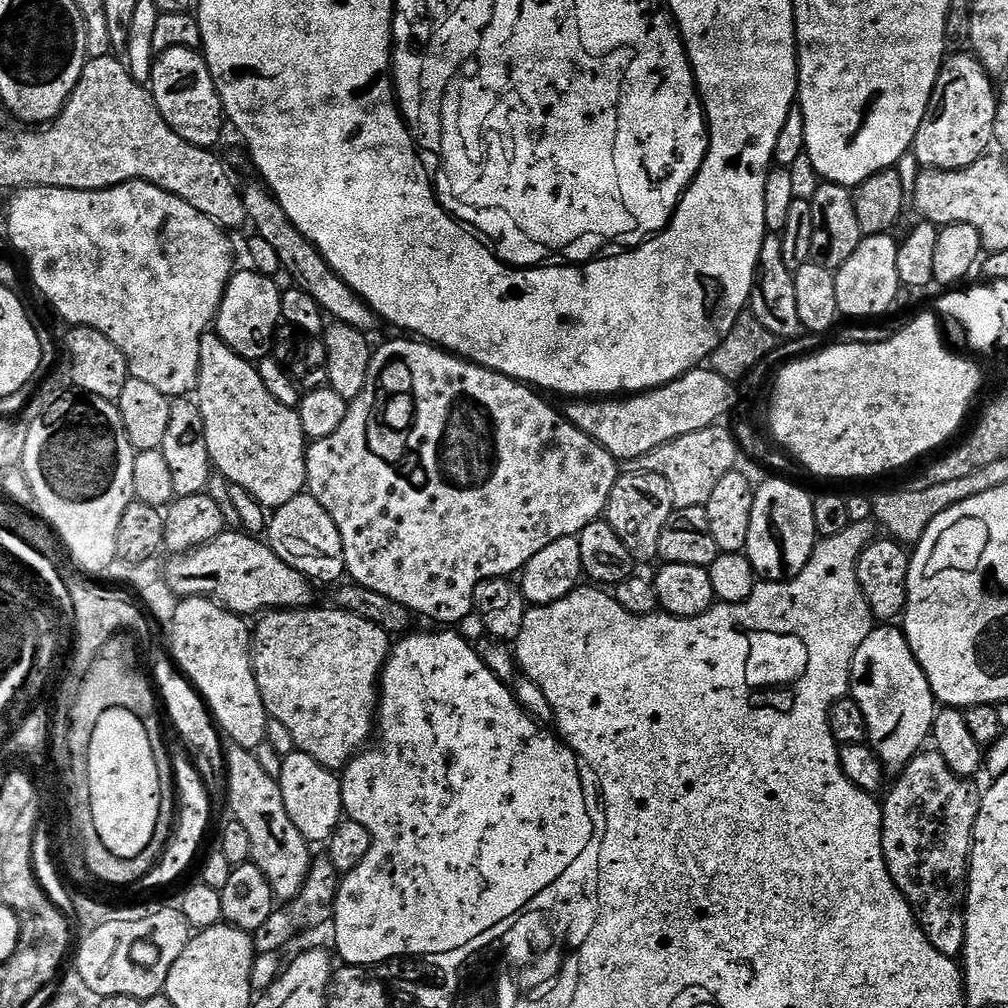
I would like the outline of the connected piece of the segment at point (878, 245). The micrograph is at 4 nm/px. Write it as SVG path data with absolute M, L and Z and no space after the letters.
M892 234L883 236L864 236L858 250L846 258L841 268L835 269L836 289L838 290L838 310L841 317L852 318L880 318L887 308L891 309L895 302L895 295L900 288L898 278L898 250L897 237Z

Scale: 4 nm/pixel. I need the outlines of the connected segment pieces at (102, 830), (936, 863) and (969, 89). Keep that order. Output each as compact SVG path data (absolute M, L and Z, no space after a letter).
M115 708L114 710L106 710L102 714L102 718L98 718L98 726L94 726L94 734L90 738L90 742L86 746L88 752L88 769L86 775L90 782L90 806L94 814L94 826L98 838L104 844L104 851L114 854L123 860L134 858L138 854L142 854L146 850L146 846L150 846L150 838L154 838L154 826L158 826L158 814L160 813L160 779L158 778L158 766L154 762L154 750L150 746L150 738L148 732L144 729L144 722L130 714L130 710L122 710Z
M921 750L903 765L900 777L896 780L896 785L892 789L887 789L888 797L882 800L884 817L882 818L882 850L886 858L886 866L890 878L898 886L900 893L906 898L906 902L912 907L916 913L916 921L920 923L920 929L926 934L926 938L930 938L930 942L934 946L934 950L938 950L942 954L953 958L959 957L964 951L964 902L966 899L966 885L968 883L968 855L972 853L972 831L976 825L978 818L978 810L980 809L981 789L976 789L971 779L954 774L950 770L950 766L946 766L946 758L942 758L942 754L938 754L934 750Z
M971 54L965 56L949 55L940 66L934 90L930 94L930 102L926 110L926 118L922 118L922 126L915 128L916 137L912 143L912 151L916 153L921 169L937 168L938 170L958 170L978 162L994 144L994 114L998 92L994 87L993 77Z

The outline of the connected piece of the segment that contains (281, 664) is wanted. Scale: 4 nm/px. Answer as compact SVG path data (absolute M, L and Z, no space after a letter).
M327 607L278 608L263 613L254 624L252 665L269 717L290 730L296 751L310 754L322 766L343 770L373 739L380 677L393 641L382 626L338 607Z

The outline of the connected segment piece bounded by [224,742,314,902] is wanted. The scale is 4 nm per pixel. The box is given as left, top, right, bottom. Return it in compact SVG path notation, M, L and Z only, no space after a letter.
M228 742L224 745L224 763L228 765L228 803L231 815L242 822L246 834L250 834L251 863L266 874L277 901L293 900L302 890L304 879L312 868L313 849L306 838L298 834L298 826L290 822L286 814L286 802L282 802L280 781L270 778L262 766L258 766L255 751Z

